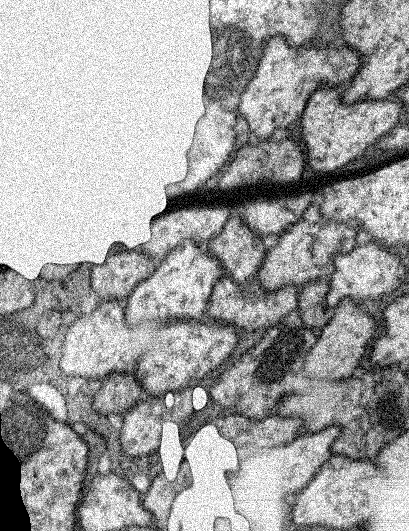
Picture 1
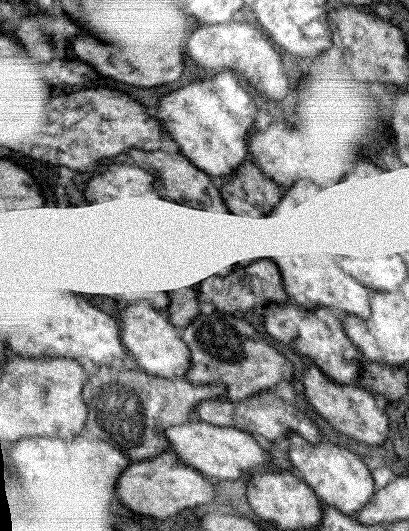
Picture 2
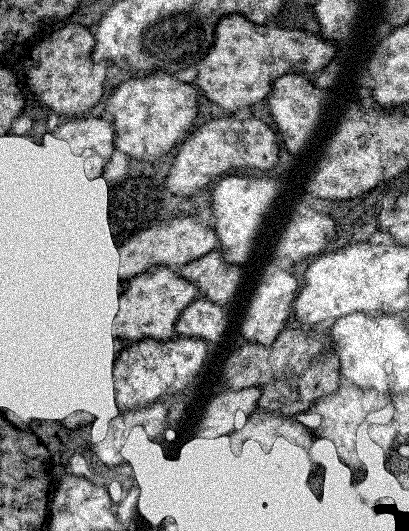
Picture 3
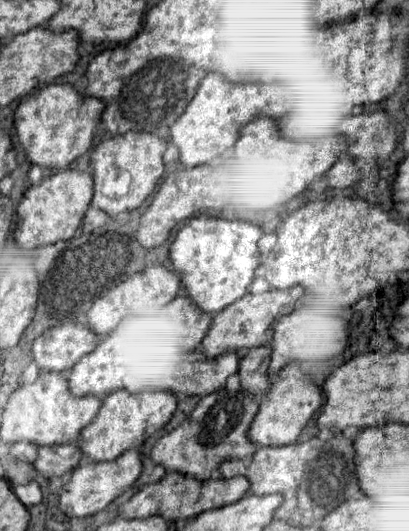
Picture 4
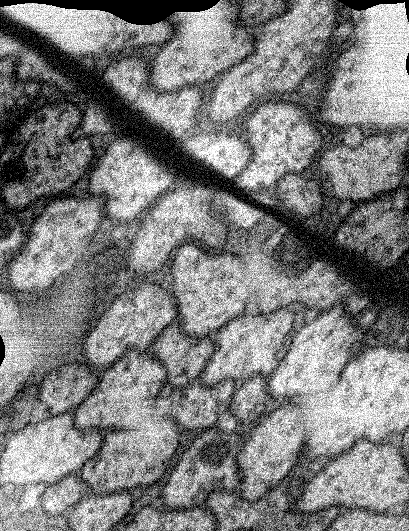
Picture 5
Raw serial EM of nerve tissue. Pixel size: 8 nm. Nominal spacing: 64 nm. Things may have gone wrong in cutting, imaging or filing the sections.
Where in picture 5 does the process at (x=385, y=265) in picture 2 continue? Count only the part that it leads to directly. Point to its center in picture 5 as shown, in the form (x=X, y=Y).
(x=64, y=391)

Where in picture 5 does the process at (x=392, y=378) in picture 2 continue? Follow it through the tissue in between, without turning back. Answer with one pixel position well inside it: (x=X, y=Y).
(x=56, y=500)

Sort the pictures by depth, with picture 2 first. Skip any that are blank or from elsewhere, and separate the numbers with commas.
2, 4, 1, 3, 5

